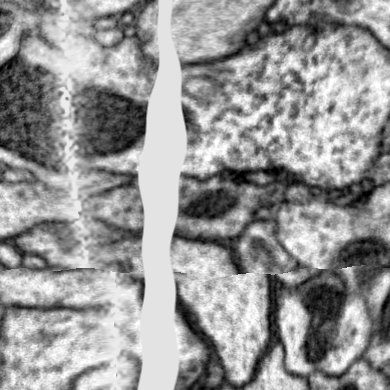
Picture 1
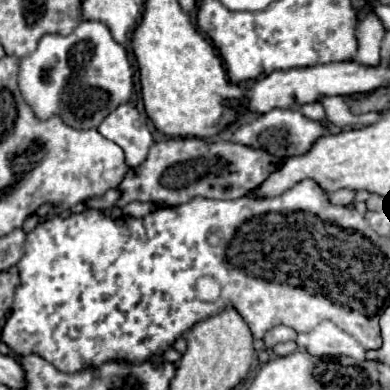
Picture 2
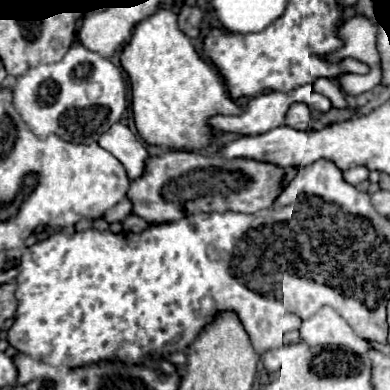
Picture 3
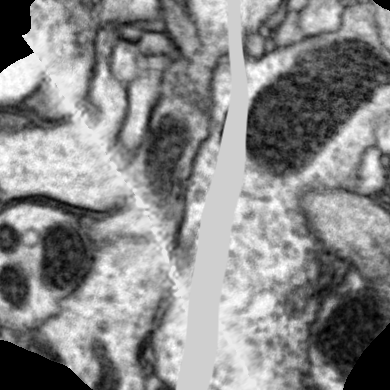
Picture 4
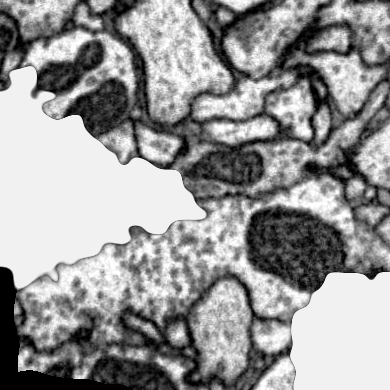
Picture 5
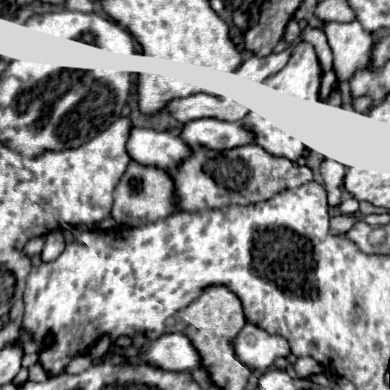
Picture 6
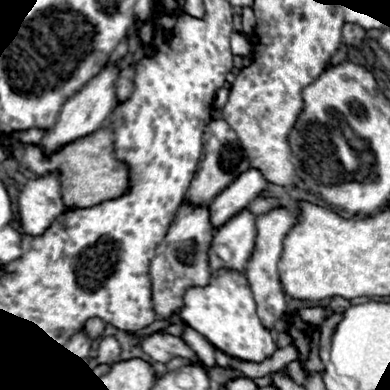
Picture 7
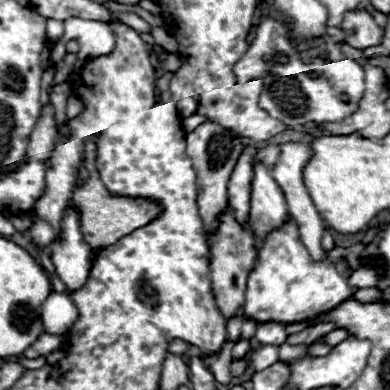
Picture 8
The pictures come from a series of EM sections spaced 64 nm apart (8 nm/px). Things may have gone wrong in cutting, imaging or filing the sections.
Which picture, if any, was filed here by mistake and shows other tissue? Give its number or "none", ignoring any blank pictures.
none

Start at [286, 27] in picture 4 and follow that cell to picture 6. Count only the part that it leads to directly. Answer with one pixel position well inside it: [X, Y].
[340, 225]

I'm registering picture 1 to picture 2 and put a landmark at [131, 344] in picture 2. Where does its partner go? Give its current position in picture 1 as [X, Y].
[300, 47]

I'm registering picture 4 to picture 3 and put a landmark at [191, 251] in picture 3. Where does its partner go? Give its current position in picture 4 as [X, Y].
[245, 211]

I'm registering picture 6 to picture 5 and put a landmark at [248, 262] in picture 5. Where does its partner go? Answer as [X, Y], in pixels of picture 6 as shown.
[240, 276]

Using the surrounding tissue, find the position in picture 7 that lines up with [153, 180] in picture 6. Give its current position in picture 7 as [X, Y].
[223, 171]

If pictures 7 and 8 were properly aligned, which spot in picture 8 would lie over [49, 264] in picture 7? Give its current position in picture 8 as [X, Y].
[105, 308]

